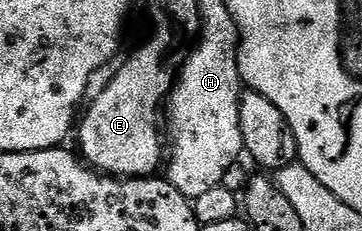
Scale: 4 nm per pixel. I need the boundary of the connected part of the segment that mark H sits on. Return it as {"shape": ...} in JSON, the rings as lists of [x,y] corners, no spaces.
{"shape":[[[205,38],[201,42],[201,47],[197,51],[190,53],[186,57],[185,65],[179,71],[179,81],[174,85],[173,90],[169,93],[167,99],[167,122],[169,118],[169,130],[167,126],[167,138],[173,141],[173,147],[170,145],[167,150],[167,170],[169,166],[169,174],[167,180],[175,188],[179,188],[179,192],[183,192],[183,196],[190,200],[203,196],[206,192],[211,192],[211,188],[222,185],[226,181],[225,173],[232,168],[237,162],[237,157],[242,157],[245,145],[243,144],[243,132],[239,128],[239,104],[243,93],[243,83],[241,81],[241,73],[237,67],[237,48],[236,45],[224,46],[221,42],[216,42],[213,38]]]}

